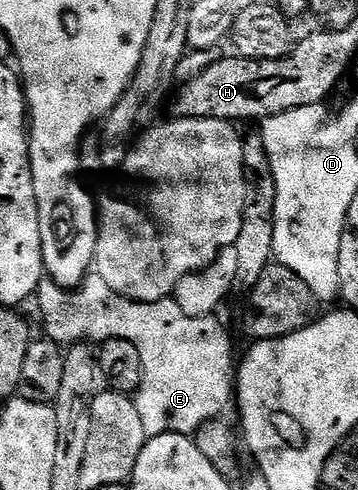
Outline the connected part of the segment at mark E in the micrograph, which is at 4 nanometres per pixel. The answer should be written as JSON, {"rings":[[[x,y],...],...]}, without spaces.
{"rings":[[[94,271],[89,272],[88,276],[79,287],[74,289],[63,289],[56,281],[45,279],[40,282],[34,294],[34,302],[40,308],[40,317],[44,320],[44,333],[43,336],[49,341],[57,343],[61,347],[71,346],[73,343],[88,342],[99,343],[106,339],[126,339],[130,343],[134,343],[134,347],[138,347],[138,356],[142,359],[142,383],[139,389],[134,394],[136,402],[136,410],[138,411],[138,419],[142,419],[142,427],[139,432],[145,438],[157,437],[158,435],[166,435],[167,433],[182,433],[185,435],[194,435],[200,429],[200,424],[203,421],[210,421],[219,418],[223,413],[222,411],[227,407],[229,401],[234,397],[234,361],[232,365],[232,345],[230,337],[225,327],[216,319],[217,316],[211,315],[209,317],[195,318],[186,315],[182,311],[178,303],[173,299],[165,299],[163,301],[132,301],[128,297],[115,293],[114,290],[102,280]]]}

